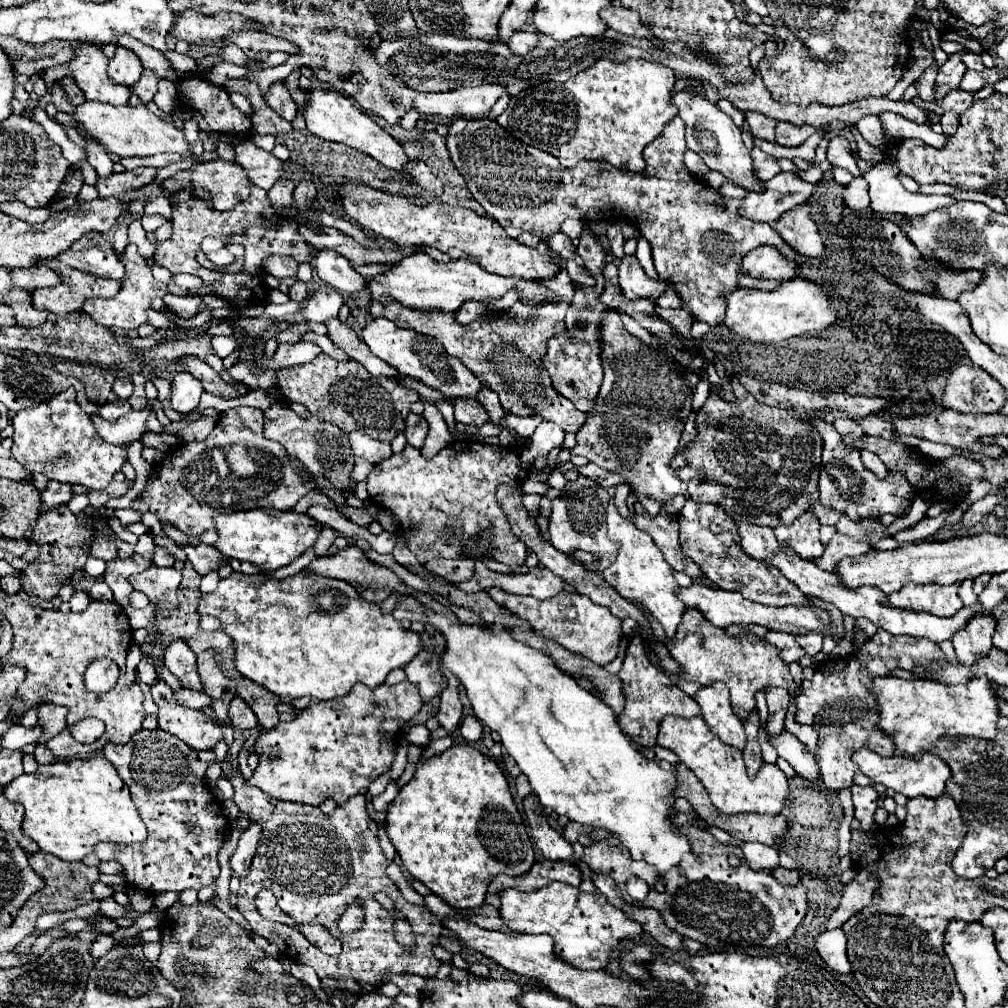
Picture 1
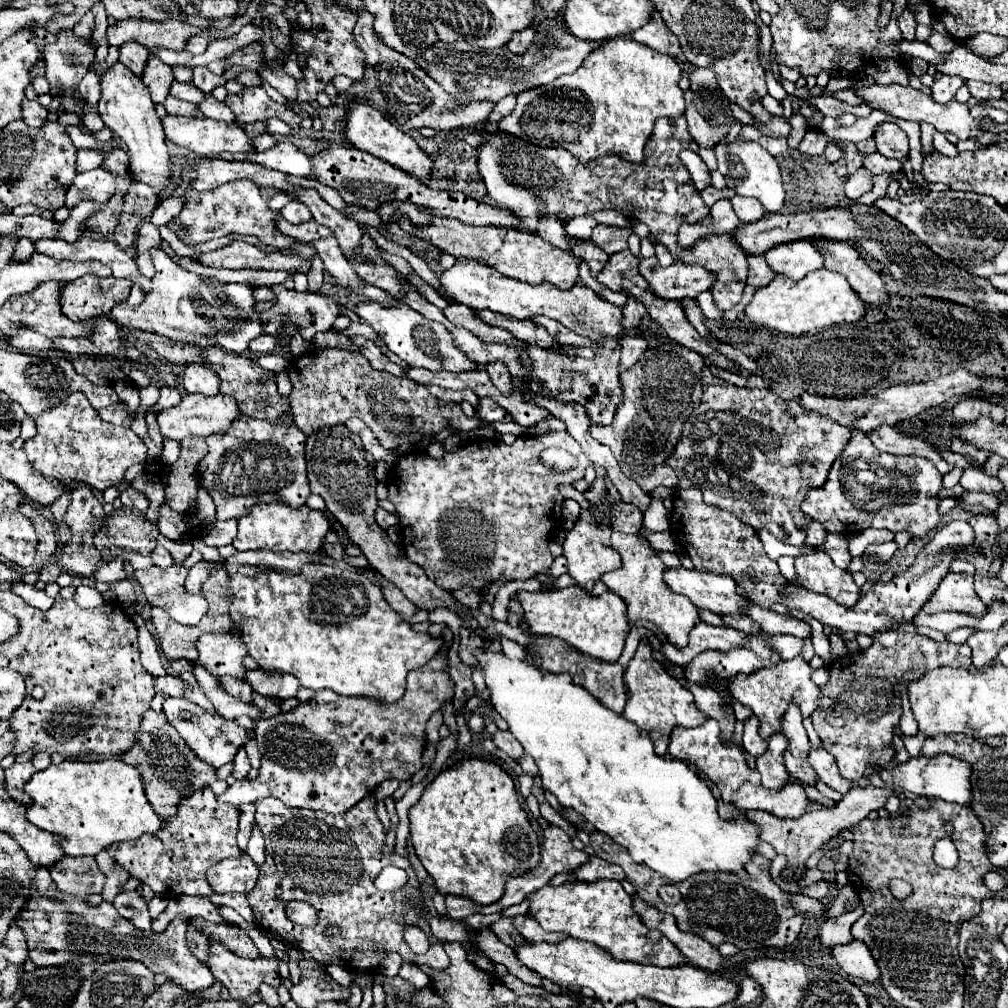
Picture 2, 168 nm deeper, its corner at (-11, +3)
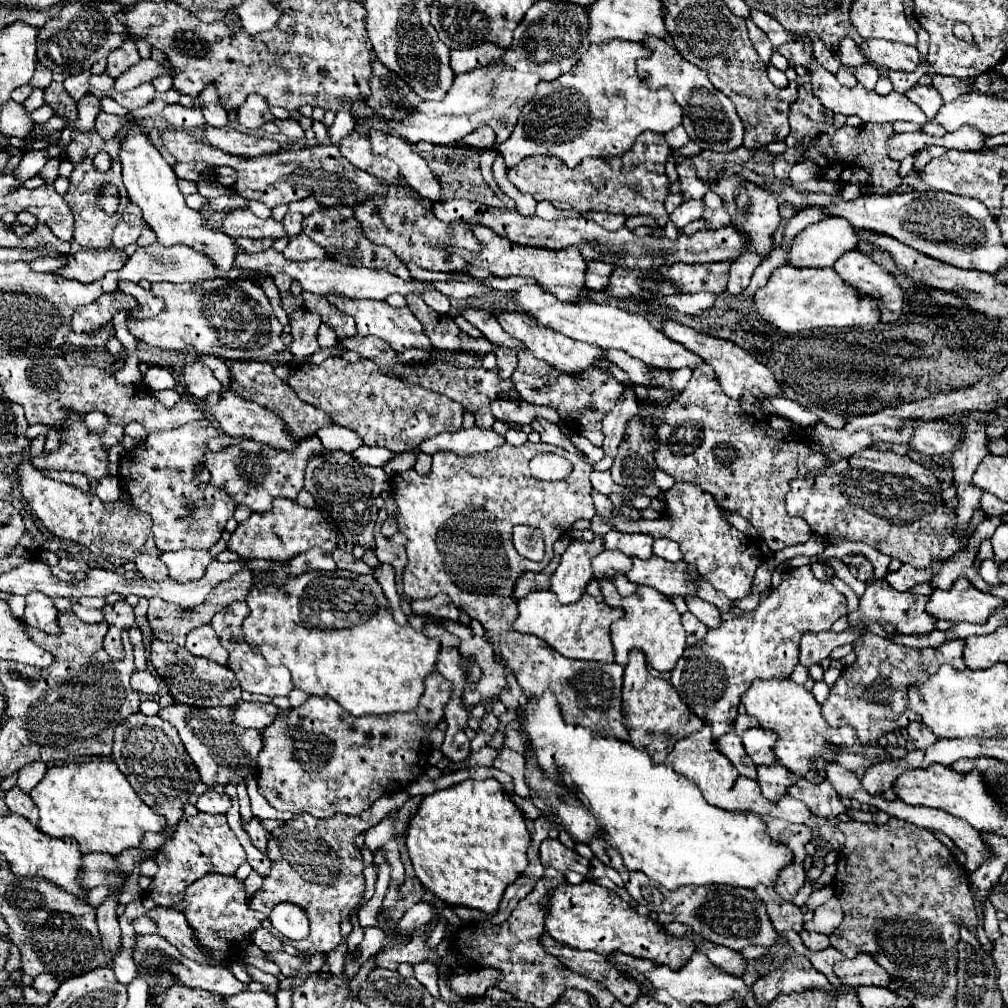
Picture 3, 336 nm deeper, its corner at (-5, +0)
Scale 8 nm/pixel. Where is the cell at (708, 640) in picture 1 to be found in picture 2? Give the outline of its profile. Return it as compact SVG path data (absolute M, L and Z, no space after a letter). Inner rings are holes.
M801 656L793 658L793 660L779 660L773 668L761 668L759 672L753 672L753 676L735 676L735 680L731 680L731 684L727 684L727 692L741 704L749 706L753 710L753 714L759 718L761 722L761 736L769 738L775 730L779 732L781 728L781 716L787 708L789 702L795 702L797 706L801 706L801 714L807 718L811 716L811 712L815 708L823 708L834 706L834 702L822 696L821 689L817 684L811 682L809 678L809 664L803 662Z

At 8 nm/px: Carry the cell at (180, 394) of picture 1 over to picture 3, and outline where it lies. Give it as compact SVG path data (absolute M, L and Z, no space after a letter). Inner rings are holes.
M199 361L185 365L183 379L187 391L197 399L205 399L209 393L219 393L223 389L221 383L215 379L213 371Z

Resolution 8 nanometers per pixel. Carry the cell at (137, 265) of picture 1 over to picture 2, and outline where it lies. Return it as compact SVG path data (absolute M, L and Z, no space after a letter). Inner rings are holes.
M151 250L151 258L157 272L153 276L153 290L139 306L129 306L123 302L111 308L111 316L119 326L125 326L127 330L161 334L171 340L195 342L199 346L215 346L219 342L233 354L245 352L247 344L261 334L261 320L253 310L253 284L229 284L229 288L217 280L205 284L205 278L185 272L163 250Z

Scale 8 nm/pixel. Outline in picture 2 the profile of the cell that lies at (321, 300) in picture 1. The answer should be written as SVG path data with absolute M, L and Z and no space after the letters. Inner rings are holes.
M275 284L271 290L277 296L277 304L265 316L273 318L275 312L289 314L307 342L313 340L315 332L329 330L339 316L339 302L327 294L287 290L283 284Z

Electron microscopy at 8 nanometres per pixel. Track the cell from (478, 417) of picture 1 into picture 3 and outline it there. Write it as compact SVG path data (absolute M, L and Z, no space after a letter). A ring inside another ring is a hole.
M499 399L491 403L491 411L499 421L505 423L519 423L519 425L529 425L533 419L547 419L555 425L563 425L561 417L557 415L557 411L553 411L551 407L539 407L539 405L529 405L523 399Z

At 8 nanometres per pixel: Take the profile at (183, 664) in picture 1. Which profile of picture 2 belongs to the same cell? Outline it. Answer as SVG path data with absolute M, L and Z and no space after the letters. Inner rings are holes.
M197 660L191 662L193 666L193 676L197 678L197 684L199 688L203 690L203 694L211 700L213 708L217 714L225 716L225 718L237 718L237 716L251 716L251 718L257 718L259 716L259 710L257 706L253 704L243 704L241 700L235 700L233 696L229 696L225 692L225 688L219 684L219 680L215 680L201 664L197 664Z

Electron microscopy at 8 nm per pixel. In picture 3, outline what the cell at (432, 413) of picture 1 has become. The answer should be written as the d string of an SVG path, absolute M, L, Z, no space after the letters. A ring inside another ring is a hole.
M419 453L417 455L417 463L413 467L419 475L429 475L431 473L431 455L427 453Z

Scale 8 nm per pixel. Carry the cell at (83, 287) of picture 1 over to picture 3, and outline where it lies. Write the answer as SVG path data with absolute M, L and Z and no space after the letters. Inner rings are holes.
M123 291L107 293L107 295L101 295L97 301L89 303L89 305L77 307L71 327L77 333L89 333L89 331L95 331L95 329L107 325L113 319L115 313L131 311L131 309L137 309L137 307L139 307L137 299L123 293Z

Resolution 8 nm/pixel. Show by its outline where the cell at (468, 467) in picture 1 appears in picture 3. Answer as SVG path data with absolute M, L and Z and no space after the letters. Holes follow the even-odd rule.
M527 441L521 447L505 443L493 451L465 457L453 451L439 451L433 455L433 469L425 479L415 471L397 475L393 479L393 493L399 505L397 523L401 533L409 539L405 545L409 563L403 571L403 587L405 595L413 601L447 593L459 611L477 619L489 643L499 645L501 661L511 669L527 699L551 691L557 697L565 723L587 727L593 735L629 741L621 713L621 665L565 659L547 643L525 641L521 633L511 629L519 615L513 599L517 579L527 571L543 571L553 559L553 543L563 537L575 521L595 517L591 499L593 487L589 481L593 465L577 455L573 455L573 459L567 455L571 453L545 443ZM539 453L565 455L573 471L559 481L535 479L529 473L529 461ZM521 523L543 531L547 555L541 563L523 559L515 551L511 529Z

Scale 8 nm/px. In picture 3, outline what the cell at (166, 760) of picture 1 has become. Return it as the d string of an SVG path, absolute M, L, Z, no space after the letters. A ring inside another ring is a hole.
M197 813L195 817L181 817L177 833L153 855L153 859L157 861L159 871L147 889L147 897L153 899L157 905L171 907L177 905L183 899L185 889L203 875L211 871L221 875L235 875L237 867L245 861L245 851L227 825L225 815Z

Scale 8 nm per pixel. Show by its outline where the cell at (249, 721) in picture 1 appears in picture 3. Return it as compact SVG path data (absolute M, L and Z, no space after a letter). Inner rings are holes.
M151 659L151 665L167 683L169 695L173 695L175 703L193 707L233 707L241 703L241 687L229 667L223 667L209 659Z

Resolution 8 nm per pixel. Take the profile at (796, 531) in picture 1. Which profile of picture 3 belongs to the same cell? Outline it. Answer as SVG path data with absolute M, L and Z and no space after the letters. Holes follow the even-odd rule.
M809 565L787 571L781 583L761 599L757 609L741 615L721 611L721 625L709 629L693 647L687 647L671 671L671 685L685 705L713 729L713 741L733 729L741 695L753 679L789 677L799 663L799 641L805 633L829 631L831 625L847 615L845 595L829 581L819 581Z

